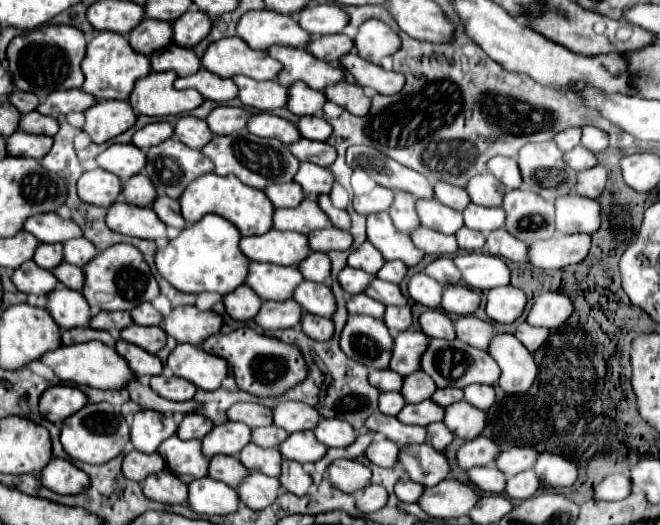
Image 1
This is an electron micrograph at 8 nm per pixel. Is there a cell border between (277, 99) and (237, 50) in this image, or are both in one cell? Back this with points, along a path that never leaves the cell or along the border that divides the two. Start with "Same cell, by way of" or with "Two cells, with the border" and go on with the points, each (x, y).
Two cells, with the border (232, 78), (233, 76), (240, 74), (245, 75), (246, 77), (251, 77), (252, 79), (256, 79), (256, 81), (275, 80)

